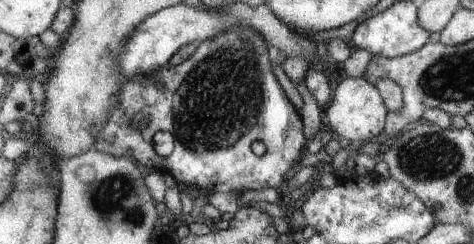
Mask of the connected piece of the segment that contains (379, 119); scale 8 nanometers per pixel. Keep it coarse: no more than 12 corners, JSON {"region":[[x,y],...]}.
{"region":[[346,78],[323,127],[374,145],[391,117],[377,87]]}

